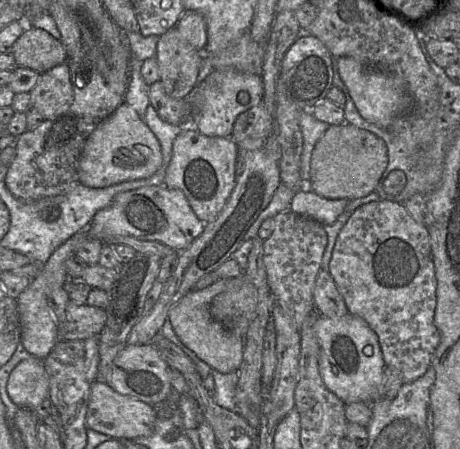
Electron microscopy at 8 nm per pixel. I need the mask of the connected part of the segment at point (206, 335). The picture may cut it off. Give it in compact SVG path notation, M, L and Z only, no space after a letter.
M220 279L206 288L188 291L169 310L167 316L180 341L213 370L224 374L236 372L239 369L244 338L231 327L215 320L210 314L209 306L215 296L228 289L229 282L230 279Z

